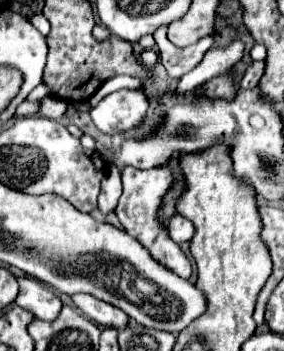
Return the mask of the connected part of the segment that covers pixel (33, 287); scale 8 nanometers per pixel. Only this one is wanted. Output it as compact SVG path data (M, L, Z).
M26 275L18 277L18 285L20 285L20 293L16 297L18 307L30 311L36 319L44 319L44 321L52 321L58 315L62 301L54 295L50 287Z

